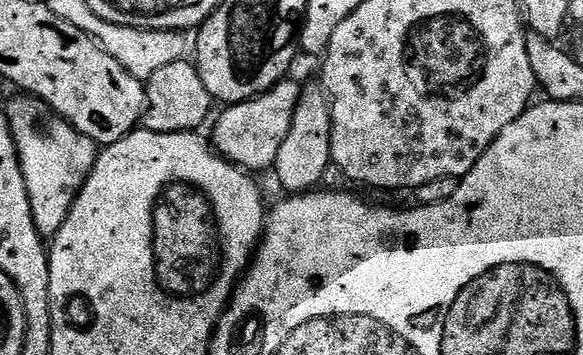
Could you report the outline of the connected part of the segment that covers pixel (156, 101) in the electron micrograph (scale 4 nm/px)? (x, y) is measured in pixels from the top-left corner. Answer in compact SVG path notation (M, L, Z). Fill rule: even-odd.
M182 60L159 68L145 82L144 129L160 134L191 134L200 131L205 121L210 121L215 103L212 96L199 80L199 72L192 61ZM209 113L210 118L209 118ZM209 118L209 119L208 119Z

